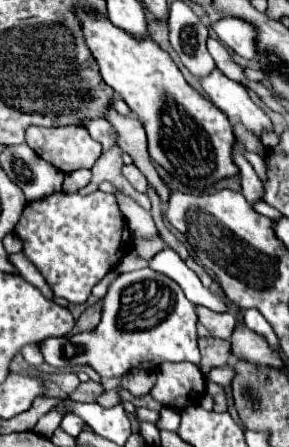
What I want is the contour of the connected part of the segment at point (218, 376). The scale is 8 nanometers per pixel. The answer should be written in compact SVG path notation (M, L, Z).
M228 366L228 368L214 368L210 374L208 374L208 378L212 380L212 382L216 382L216 384L220 384L222 388L226 388L226 386L230 386L230 382L232 382L232 374L234 374L234 368L232 366Z

